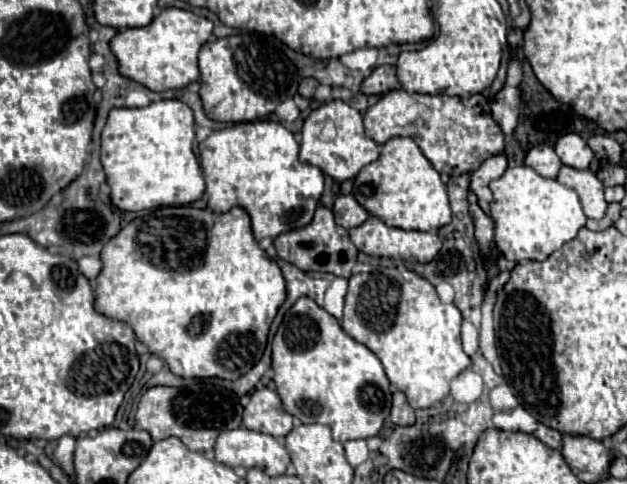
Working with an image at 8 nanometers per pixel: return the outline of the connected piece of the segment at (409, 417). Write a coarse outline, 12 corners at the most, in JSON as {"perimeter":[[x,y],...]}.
{"perimeter":[[394,392],[390,420],[398,426],[416,422],[414,408],[402,392]]}

